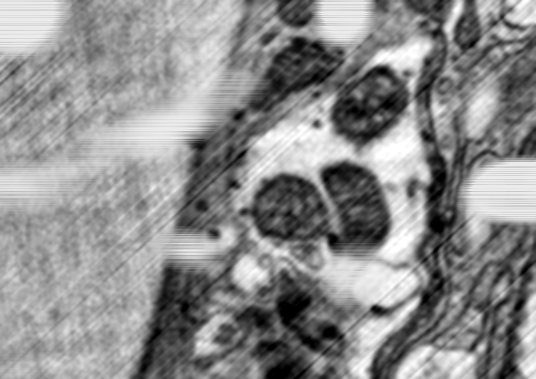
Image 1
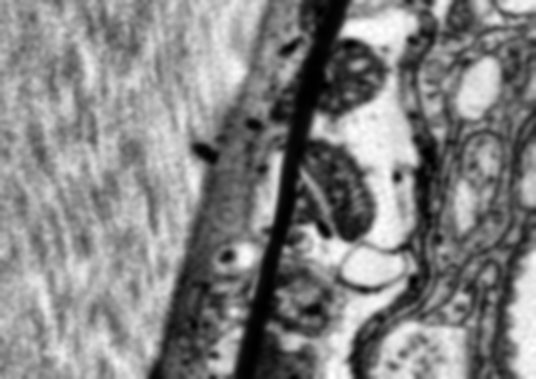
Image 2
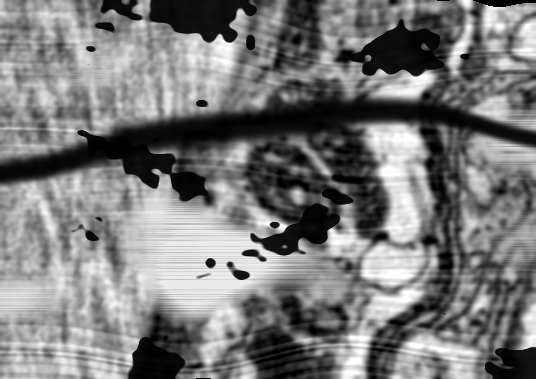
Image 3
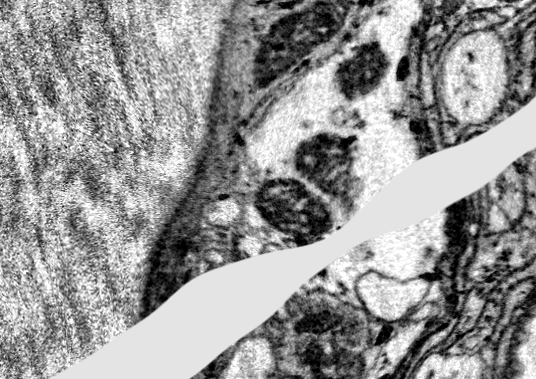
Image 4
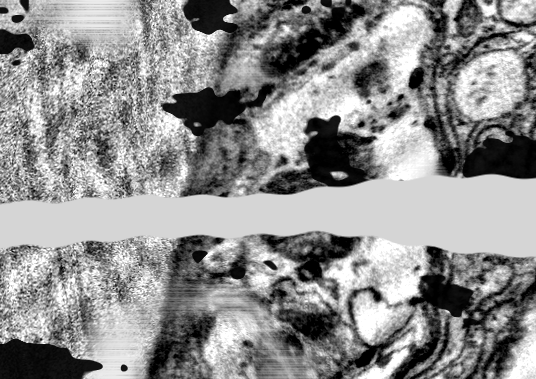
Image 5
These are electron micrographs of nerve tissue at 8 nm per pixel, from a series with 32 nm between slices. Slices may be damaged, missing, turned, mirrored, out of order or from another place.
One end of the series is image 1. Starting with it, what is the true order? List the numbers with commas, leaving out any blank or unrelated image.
1, 2, 3, 4, 5

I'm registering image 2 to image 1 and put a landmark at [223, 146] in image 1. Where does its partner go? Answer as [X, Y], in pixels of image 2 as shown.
[239, 160]

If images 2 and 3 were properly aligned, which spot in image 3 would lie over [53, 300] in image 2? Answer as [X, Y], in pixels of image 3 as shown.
[55, 253]

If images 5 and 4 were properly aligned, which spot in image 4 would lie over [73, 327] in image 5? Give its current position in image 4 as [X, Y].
[56, 277]

